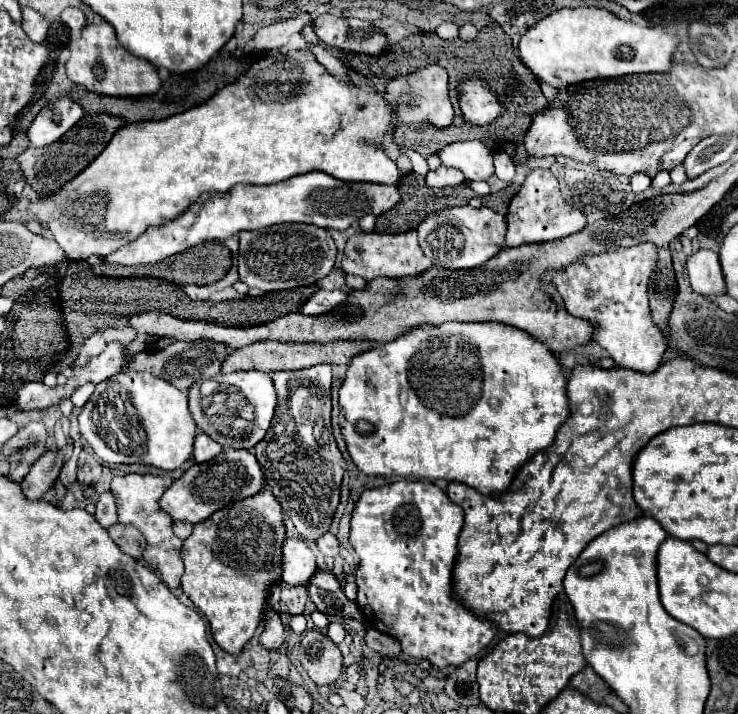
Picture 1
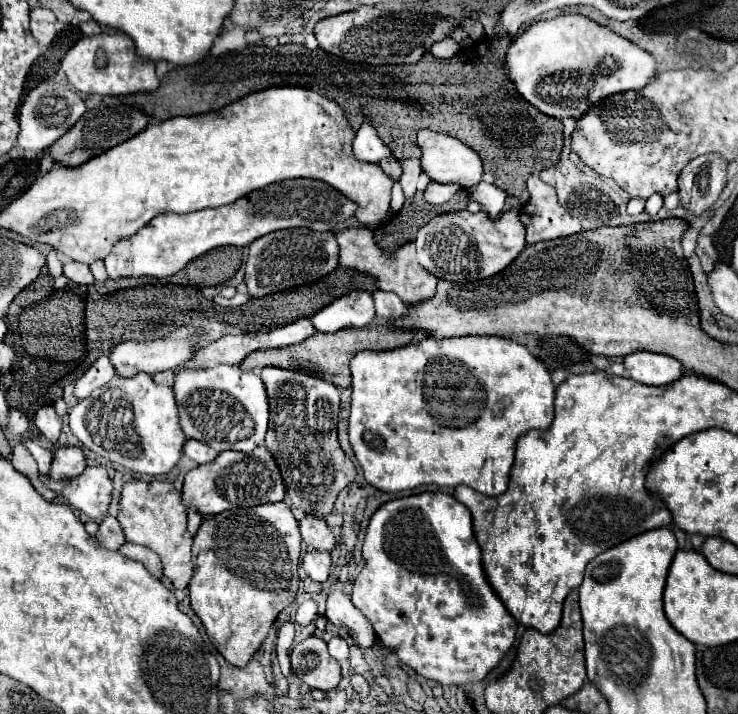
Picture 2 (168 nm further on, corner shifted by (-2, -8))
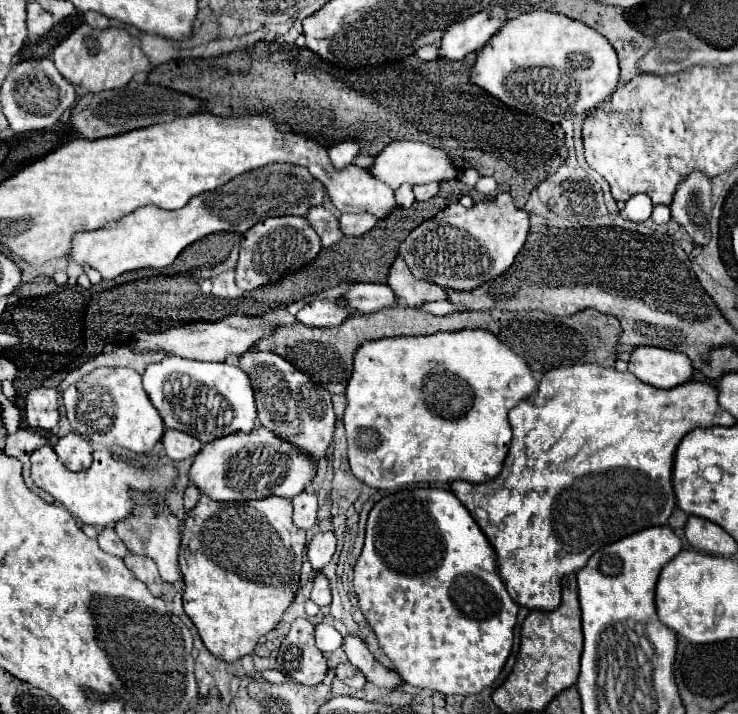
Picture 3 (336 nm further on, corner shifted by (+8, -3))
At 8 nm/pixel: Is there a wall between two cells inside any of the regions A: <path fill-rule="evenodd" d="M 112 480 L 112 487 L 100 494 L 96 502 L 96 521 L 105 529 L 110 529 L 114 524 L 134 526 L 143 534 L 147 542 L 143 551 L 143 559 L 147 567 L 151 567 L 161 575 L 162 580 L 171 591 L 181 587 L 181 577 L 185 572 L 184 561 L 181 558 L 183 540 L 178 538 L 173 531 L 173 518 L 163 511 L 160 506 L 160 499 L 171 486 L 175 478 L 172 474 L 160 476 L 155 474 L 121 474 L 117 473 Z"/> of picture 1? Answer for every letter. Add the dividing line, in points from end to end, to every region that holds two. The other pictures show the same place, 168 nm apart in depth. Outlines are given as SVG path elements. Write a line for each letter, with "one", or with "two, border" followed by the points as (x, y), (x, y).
A: two, border (109, 489), (114, 498), (118, 522)

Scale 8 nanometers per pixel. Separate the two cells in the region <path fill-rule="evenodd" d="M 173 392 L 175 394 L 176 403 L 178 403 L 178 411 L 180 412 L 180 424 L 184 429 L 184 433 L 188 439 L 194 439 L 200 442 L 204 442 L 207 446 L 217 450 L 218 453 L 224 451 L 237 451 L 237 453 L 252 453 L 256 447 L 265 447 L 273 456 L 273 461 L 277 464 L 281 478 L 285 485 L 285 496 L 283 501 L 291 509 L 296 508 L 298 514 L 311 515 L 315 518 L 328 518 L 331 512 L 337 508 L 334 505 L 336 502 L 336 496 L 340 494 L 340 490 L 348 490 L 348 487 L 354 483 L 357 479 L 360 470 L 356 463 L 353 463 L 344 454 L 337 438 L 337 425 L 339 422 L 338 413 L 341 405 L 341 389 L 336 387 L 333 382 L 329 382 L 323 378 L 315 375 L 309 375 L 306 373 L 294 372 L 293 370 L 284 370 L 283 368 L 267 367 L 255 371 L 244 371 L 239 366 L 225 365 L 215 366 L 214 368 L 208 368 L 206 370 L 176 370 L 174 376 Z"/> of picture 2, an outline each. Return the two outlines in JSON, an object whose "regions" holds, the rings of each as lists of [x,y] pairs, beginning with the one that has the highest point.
{"regions":[[[[222,364],[206,370],[176,370],[173,381],[180,424],[188,439],[204,442],[218,453],[233,450],[250,454],[256,447],[263,447],[269,426],[270,406],[260,371],[244,371],[239,366]]],[[[267,367],[259,370],[264,381],[270,406],[269,426],[263,447],[268,450],[277,464],[285,485],[283,501],[291,509],[296,508],[298,514],[311,515],[315,518],[328,518],[337,508],[334,505],[340,490],[348,487],[357,479],[360,470],[344,454],[337,438],[338,413],[341,405],[341,389],[333,382],[306,373]]]]}

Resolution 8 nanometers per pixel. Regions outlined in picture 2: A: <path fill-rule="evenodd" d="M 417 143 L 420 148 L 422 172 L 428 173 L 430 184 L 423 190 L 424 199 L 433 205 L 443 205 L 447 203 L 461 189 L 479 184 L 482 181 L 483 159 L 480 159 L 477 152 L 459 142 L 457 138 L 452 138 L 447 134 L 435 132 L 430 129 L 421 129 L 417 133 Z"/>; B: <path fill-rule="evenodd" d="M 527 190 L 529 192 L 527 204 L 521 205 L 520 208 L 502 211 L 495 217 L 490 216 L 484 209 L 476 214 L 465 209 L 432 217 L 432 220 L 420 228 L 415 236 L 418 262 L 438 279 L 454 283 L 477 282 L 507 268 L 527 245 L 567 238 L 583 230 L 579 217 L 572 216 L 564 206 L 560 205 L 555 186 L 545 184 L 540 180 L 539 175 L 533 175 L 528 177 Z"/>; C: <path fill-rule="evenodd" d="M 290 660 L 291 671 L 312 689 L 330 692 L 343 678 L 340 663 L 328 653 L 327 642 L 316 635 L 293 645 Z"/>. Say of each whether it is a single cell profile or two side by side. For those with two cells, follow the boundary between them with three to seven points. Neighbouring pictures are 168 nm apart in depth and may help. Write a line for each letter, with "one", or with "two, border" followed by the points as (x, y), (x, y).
A: two, border (430, 181), (454, 182), (461, 188)
B: two, border (520, 208), (518, 216), (523, 225), (524, 241), (527, 244)
C: one

